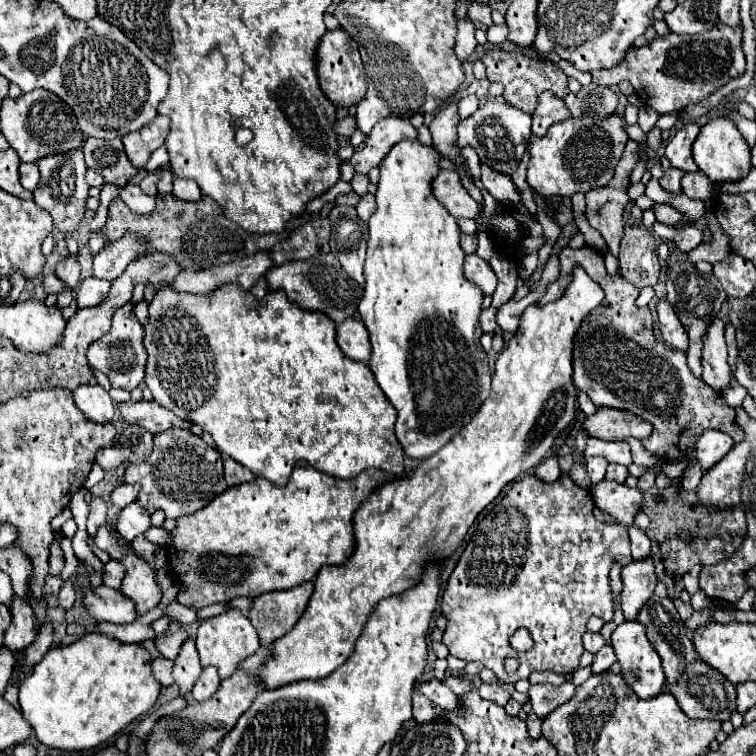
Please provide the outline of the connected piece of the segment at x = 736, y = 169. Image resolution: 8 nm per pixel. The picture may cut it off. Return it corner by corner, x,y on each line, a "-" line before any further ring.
715,116
705,126
701,126
701,132
693,144
693,160
711,182
737,182
747,178
751,170
751,150
745,138
737,126
723,116

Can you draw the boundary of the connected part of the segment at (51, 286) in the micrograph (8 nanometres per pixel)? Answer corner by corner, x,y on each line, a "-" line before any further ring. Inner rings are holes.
51,274
51,276
43,278
43,288
47,290
47,294
59,294
59,292
67,290
67,284
63,280
59,280
55,274

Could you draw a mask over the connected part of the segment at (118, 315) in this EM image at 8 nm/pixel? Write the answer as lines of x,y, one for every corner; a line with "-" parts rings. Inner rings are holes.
127,302
125,306
121,306
113,314
113,326
111,326
111,330
89,346
87,360
89,360
89,364
93,368
101,370
109,378
109,382
111,382
113,388
123,388
123,390
131,392
143,380
145,358
147,358
147,352
145,352
145,346
143,346
143,326
135,318
133,304

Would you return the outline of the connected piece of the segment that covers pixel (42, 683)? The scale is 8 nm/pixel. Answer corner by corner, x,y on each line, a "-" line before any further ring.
85,634
83,638
79,638
77,642
69,644
69,646
53,646
45,658
41,662
37,662
31,670
29,676
25,676
25,680
19,684
19,704
21,704
21,714
23,718
31,724
37,740
49,748
59,748
59,750
89,750
89,748
95,748
99,746
101,742
109,740
111,736
115,736
117,732
121,732
127,724
131,724
137,716
145,714
147,710
151,710
151,706
157,702
157,696
159,696
159,682
153,678
151,674
151,658
149,658
149,652
141,646
141,644
125,644
121,640
115,640
115,638
109,638
109,636
103,636
103,634

